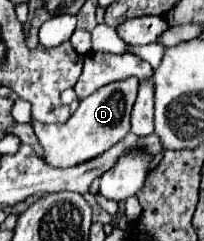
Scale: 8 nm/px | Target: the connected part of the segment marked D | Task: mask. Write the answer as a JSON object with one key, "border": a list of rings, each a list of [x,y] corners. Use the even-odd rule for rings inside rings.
{"border":[[[130,77],[120,83],[110,83],[104,89],[98,89],[98,93],[88,95],[82,99],[78,109],[72,113],[72,117],[66,123],[56,123],[56,125],[44,125],[38,121],[30,121],[34,127],[34,133],[38,137],[38,143],[44,151],[44,161],[50,167],[72,167],[84,161],[90,161],[92,157],[102,155],[108,151],[112,145],[116,145],[120,139],[126,137],[130,131],[130,111],[136,101],[138,93],[138,83]]]}

